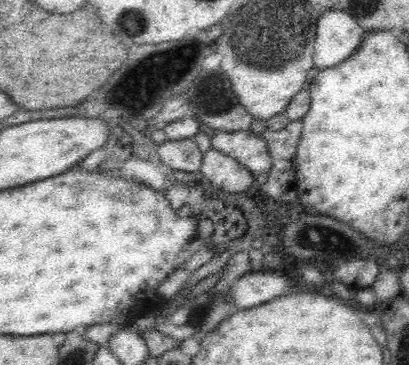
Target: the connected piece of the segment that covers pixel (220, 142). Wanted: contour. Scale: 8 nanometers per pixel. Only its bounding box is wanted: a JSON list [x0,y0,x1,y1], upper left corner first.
[211,129,273,179]

